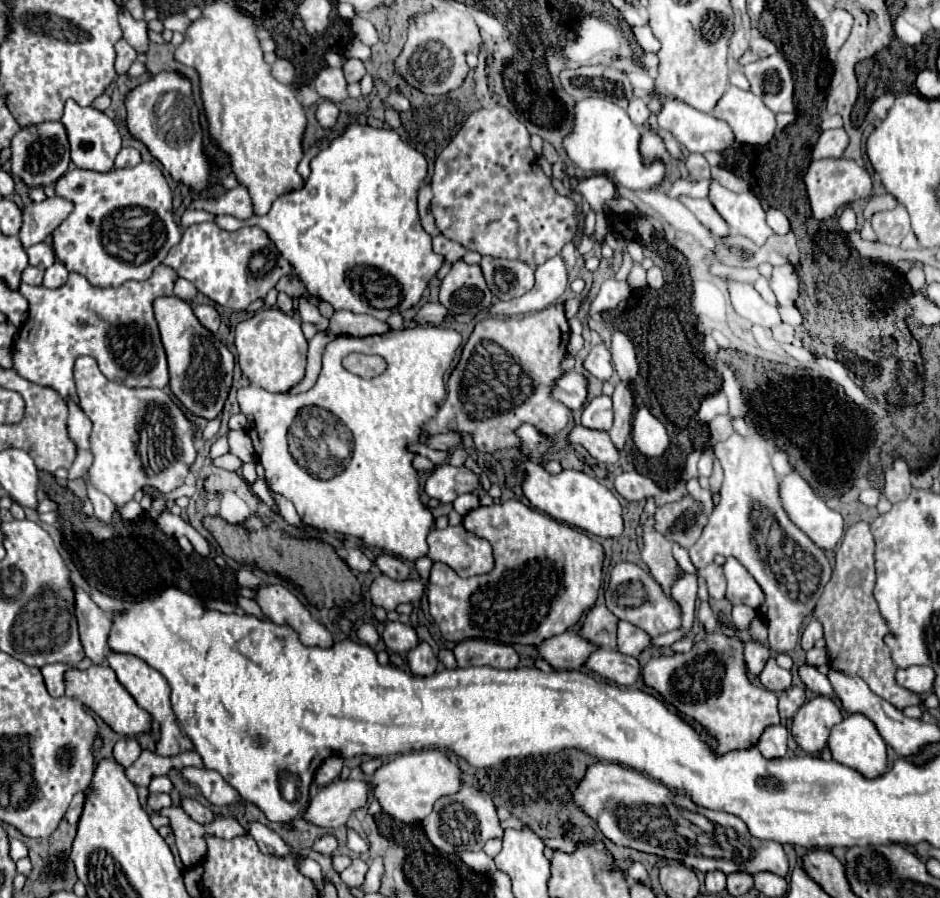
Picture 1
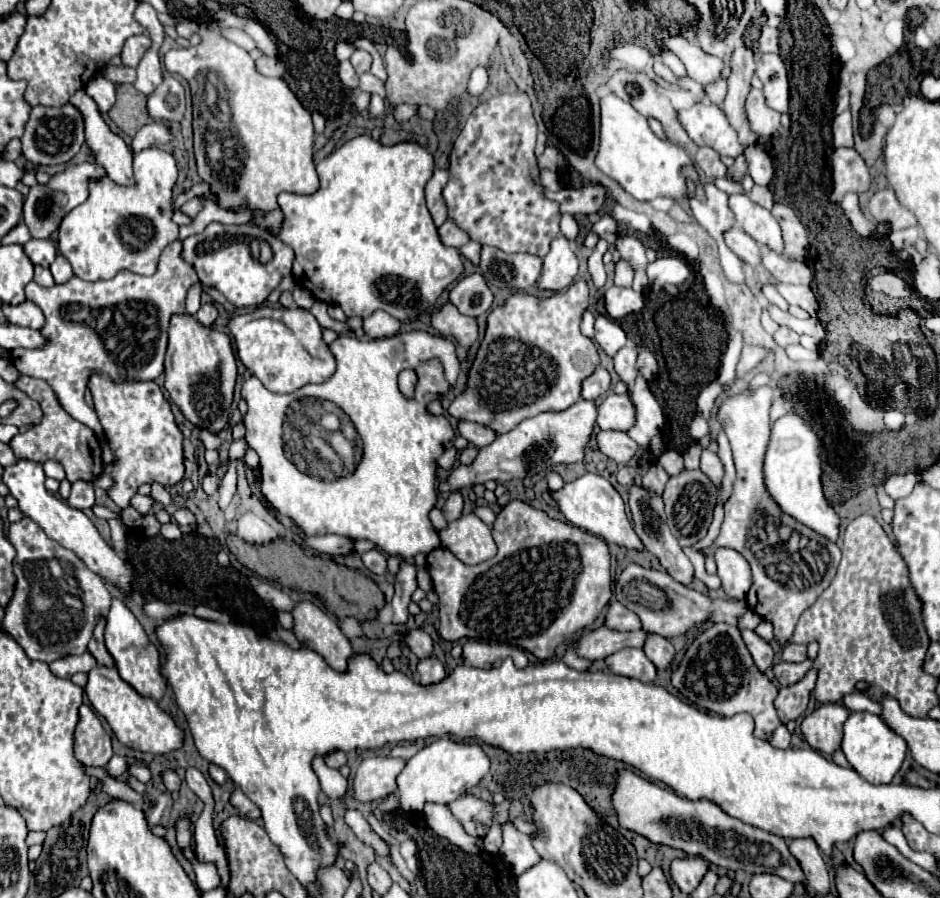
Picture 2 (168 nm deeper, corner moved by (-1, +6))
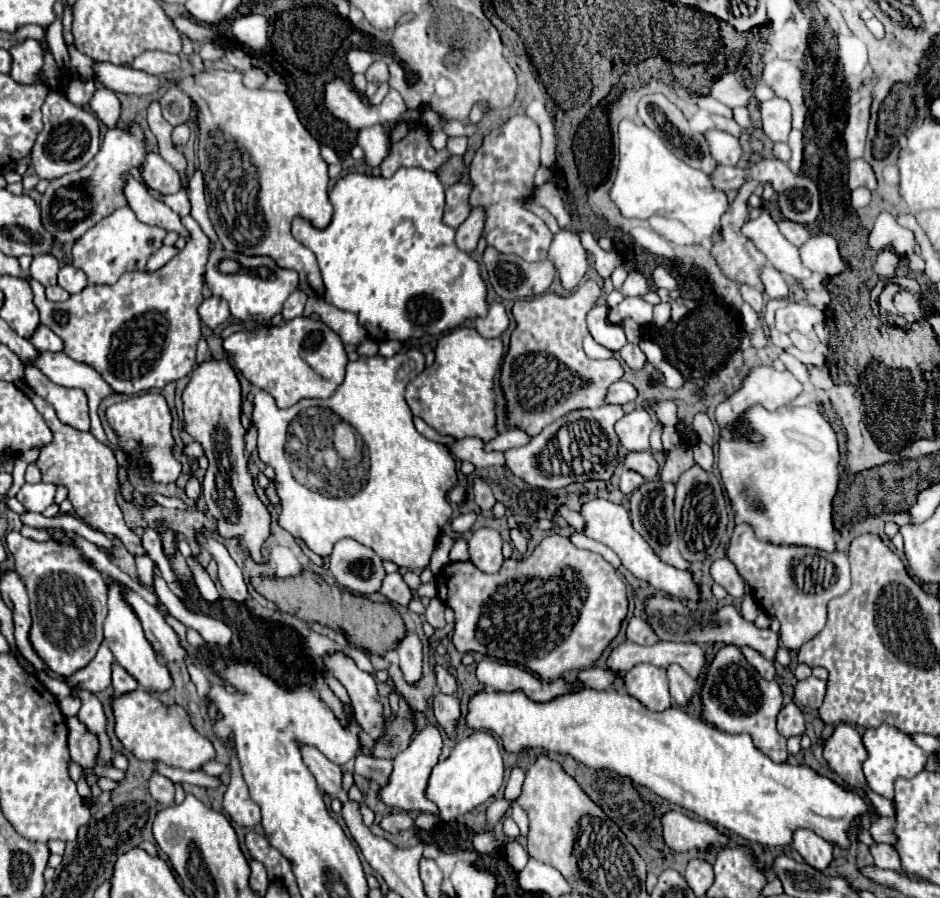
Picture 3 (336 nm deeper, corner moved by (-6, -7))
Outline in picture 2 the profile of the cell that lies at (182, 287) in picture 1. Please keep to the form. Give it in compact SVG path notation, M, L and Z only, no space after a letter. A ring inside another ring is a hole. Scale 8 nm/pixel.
M200 283L190 287L188 291L188 299L186 299L186 313L188 315L196 315L196 311L200 309L200 295L202 295L202 289L200 289Z

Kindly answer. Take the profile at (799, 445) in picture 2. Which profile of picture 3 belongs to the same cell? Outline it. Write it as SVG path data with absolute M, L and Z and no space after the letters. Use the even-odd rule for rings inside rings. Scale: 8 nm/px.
M753 406L745 414L745 422L749 422L751 428L755 428L757 432L761 432L765 436L763 444L757 446L757 444L745 442L745 440L733 440L733 438L723 438L723 436L719 440L719 472L721 472L723 486L727 490L727 496L731 500L731 506L735 506L735 522L749 522L761 540L767 540L767 542L773 542L773 544L797 544L797 546L821 548L825 552L835 552L835 528L833 528L833 522L831 522L831 502L833 502L833 496L835 496L837 484L839 484L839 470L837 470L839 448L837 448L837 438L835 438L831 424L821 416L821 412L817 408L811 408L811 406L801 406L801 408L783 406L783 408L777 408L775 412L767 412L761 406Z

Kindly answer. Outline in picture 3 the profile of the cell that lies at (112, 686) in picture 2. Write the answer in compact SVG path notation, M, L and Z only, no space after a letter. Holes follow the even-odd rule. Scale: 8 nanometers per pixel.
M137 688L111 698L111 708L115 716L115 734L121 740L123 748L129 750L135 758L147 762L163 762L167 766L183 770L199 770L207 760L213 760L213 744L201 736L189 720L189 714L181 706L167 708L155 696Z

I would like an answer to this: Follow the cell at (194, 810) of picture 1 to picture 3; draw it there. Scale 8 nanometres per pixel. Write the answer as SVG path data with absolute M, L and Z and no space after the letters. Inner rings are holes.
M153 774L149 778L149 792L163 806L173 806L175 804L175 784L161 774Z

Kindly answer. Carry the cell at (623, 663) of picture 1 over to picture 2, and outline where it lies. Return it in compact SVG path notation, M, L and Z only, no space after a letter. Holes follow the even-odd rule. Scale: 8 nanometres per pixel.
M626 647L606 659L606 665L612 673L638 679L642 683L652 683L656 679L656 667L654 663L644 655L642 649Z

